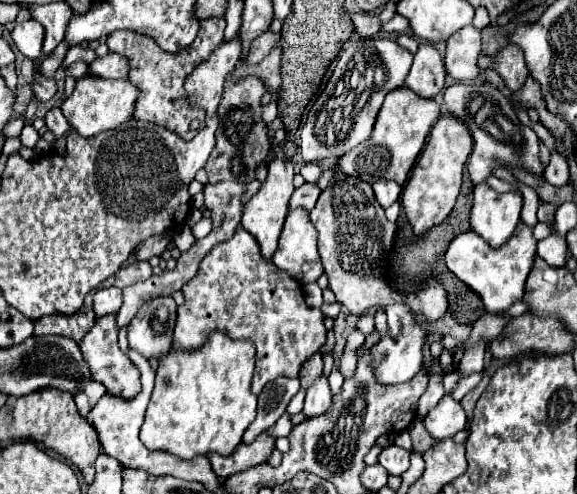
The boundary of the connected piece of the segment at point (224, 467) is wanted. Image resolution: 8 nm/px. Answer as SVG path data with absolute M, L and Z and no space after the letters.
M262 432L260 436L256 436L254 442L238 444L238 448L230 456L218 456L216 452L210 452L208 460L220 478L228 478L252 466L266 464L274 448L276 448L276 438L270 436L268 432Z

